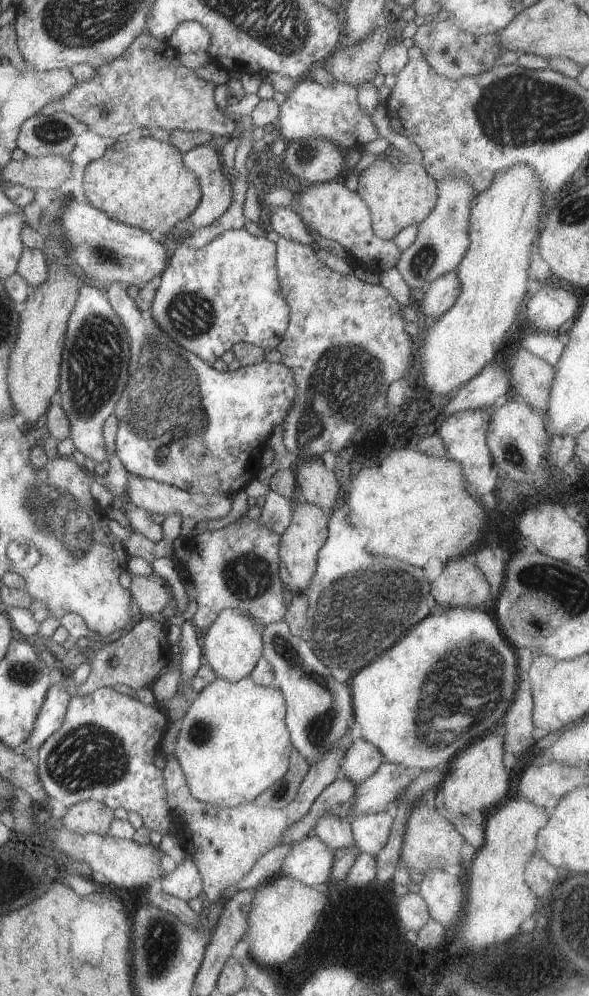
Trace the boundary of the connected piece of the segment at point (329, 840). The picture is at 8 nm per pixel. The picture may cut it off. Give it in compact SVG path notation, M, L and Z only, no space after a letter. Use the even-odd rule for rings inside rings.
M336 814L320 816L312 830L312 834L318 836L330 850L340 848L354 850L354 834L352 834L352 826L350 826L347 819L336 816Z

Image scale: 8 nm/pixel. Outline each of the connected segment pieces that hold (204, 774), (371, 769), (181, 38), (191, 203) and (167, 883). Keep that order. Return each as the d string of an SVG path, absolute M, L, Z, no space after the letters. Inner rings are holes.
M249 676L236 682L217 678L209 683L181 718L180 732L176 738L175 754L184 770L189 794L212 806L237 807L254 803L264 790L286 778L293 744L285 718L286 698L275 685L260 686Z
M362 738L353 742L345 752L341 764L341 775L348 776L356 784L360 784L374 774L380 764L384 762L382 752Z
M196 21L180 22L169 40L169 45L179 53L207 52L210 48L210 32Z
M154 137L116 140L101 158L85 167L83 188L90 204L116 222L161 238L178 230L202 200L196 174L184 166L183 153Z
M187 855L182 864L178 864L172 872L158 881L157 887L168 896L189 902L203 890L202 875L190 855Z

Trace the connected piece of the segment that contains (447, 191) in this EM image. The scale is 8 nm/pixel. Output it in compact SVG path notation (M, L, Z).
M456 176L442 178L437 182L437 186L438 200L434 210L422 224L418 225L415 242L402 251L395 266L410 290L423 291L439 276L455 271L468 250L470 206L477 192L466 180Z

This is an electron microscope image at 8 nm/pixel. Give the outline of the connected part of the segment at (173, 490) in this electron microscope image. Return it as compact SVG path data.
M128 473L125 488L126 492L128 492L126 499L130 501L130 504L134 504L134 506L152 514L159 513L164 516L178 514L180 518L193 518L197 520L200 527L216 524L219 519L230 512L232 506L231 495L213 494L208 496L205 494L192 494L169 484L132 476L130 473Z

